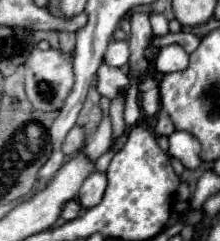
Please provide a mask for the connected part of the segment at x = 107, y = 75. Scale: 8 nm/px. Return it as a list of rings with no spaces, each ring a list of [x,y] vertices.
[[[101,63],[101,67],[97,69],[97,91],[103,97],[115,99],[117,91],[125,93],[127,87],[129,87],[129,77],[125,75],[123,69],[117,69],[117,67],[111,67],[107,63]]]

